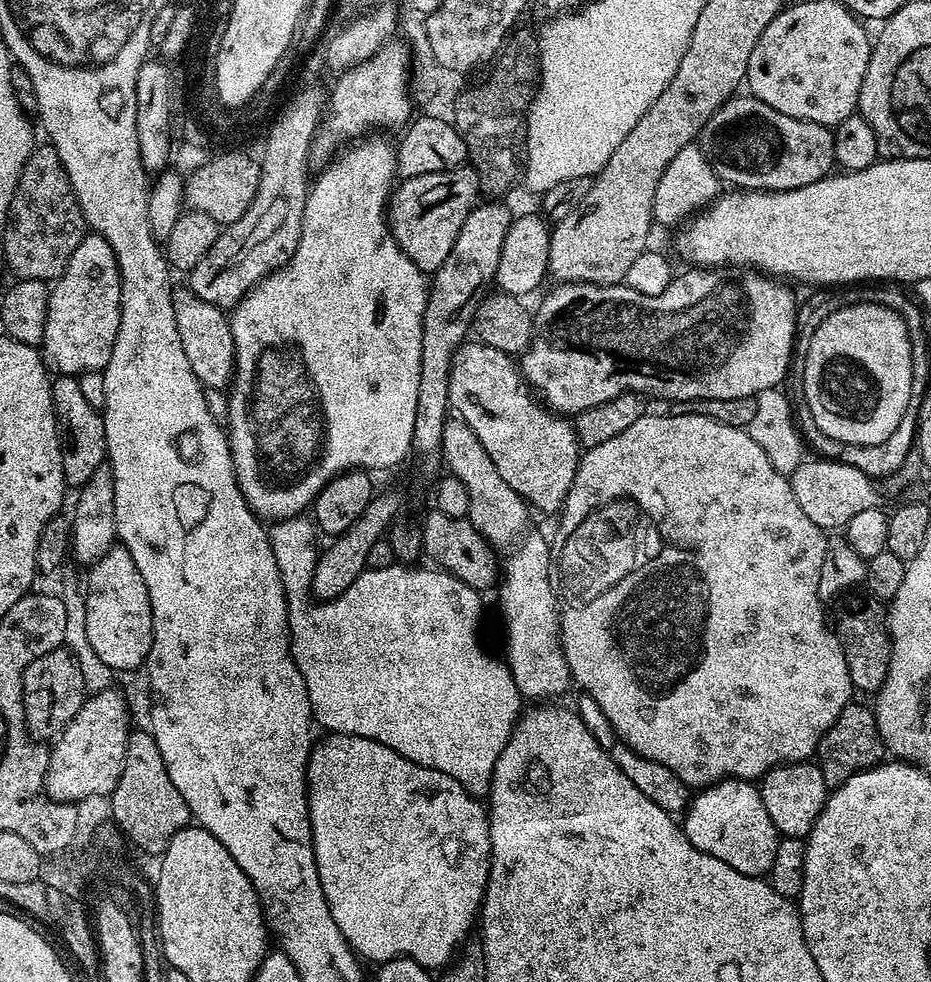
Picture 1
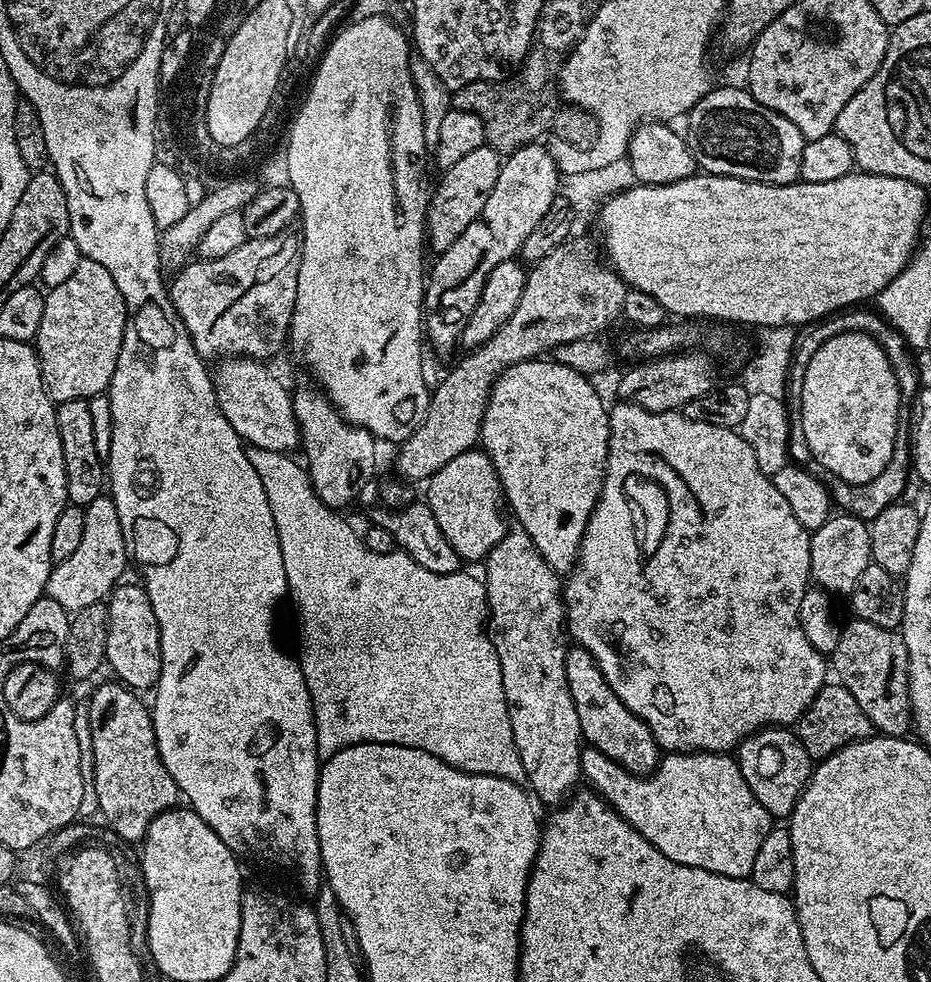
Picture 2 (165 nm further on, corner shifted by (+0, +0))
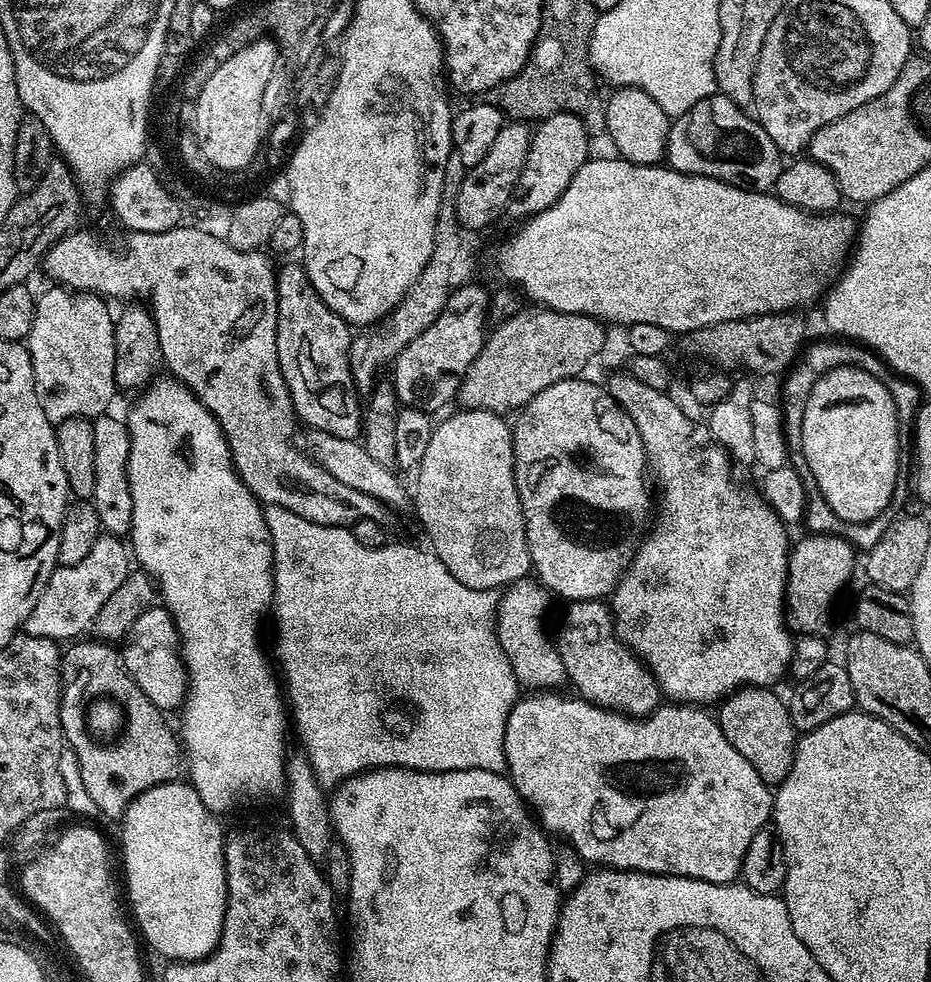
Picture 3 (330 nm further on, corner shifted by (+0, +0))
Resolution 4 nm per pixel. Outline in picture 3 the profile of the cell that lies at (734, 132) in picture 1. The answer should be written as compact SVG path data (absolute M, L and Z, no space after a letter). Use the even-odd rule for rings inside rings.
M722 95L702 98L686 114L675 117L668 129L667 167L688 176L709 176L735 188L768 190L782 167L782 153L755 115Z

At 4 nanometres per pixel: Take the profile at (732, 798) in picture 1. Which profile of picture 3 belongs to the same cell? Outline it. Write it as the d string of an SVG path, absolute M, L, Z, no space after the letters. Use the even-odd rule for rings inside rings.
M536 690L521 695L510 710L504 735L504 753L508 763L506 775L545 833L553 837L561 836L567 847L592 866L621 868L627 872L649 872L655 876L685 876L715 884L733 883L740 876L740 867L754 834L758 834L758 830L762 830L772 820L774 792L760 777L758 770L754 770L754 766L750 766L750 762L746 762L746 758L742 758L742 754L738 754L730 742L726 742L726 734L722 734L719 719L713 713L711 716L708 713L711 711L703 707L675 702L665 703L649 716L624 716L621 712L599 708L588 700L580 699L579 695L563 696L562 693L560 690Z

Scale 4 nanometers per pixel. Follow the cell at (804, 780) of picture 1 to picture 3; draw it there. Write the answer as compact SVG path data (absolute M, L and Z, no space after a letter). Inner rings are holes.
M737 688L732 695L724 697L719 708L720 729L722 734L726 734L726 742L730 742L730 746L734 746L734 750L738 750L738 754L742 754L742 758L746 758L746 762L750 762L750 766L758 770L758 774L767 784L770 786L781 784L786 774L790 774L798 739L798 733L788 713L787 703L782 696L780 700L779 694L772 688Z

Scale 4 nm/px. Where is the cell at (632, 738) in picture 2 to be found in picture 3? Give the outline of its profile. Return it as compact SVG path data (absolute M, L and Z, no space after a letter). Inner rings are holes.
M603 599L573 600L567 605L564 617L560 620L560 629L555 629L554 639L556 649L562 658L562 666L567 683L573 684L580 699L588 700L599 708L606 708L609 712L621 712L624 716L649 716L662 704L662 693L654 674L647 664L620 639L616 632L614 613Z

